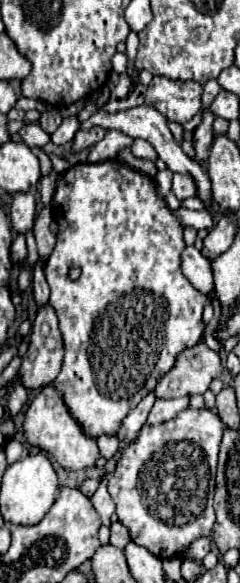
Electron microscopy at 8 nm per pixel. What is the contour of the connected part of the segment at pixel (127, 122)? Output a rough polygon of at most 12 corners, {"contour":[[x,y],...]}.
{"contour":[[154,106],[106,114],[96,126],[148,140],[172,172],[188,174],[196,198],[212,206],[210,178],[182,152]]}

